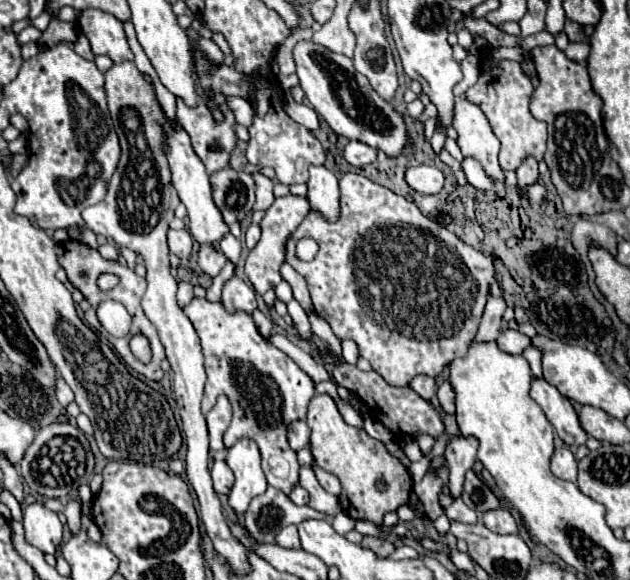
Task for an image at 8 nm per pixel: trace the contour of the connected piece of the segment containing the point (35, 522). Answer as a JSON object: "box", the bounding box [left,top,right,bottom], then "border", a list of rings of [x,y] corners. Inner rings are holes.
{"box":[23,501,63,553],"border":[[[35,501],[25,507],[23,527],[25,527],[25,539],[31,545],[41,549],[43,553],[57,551],[63,535],[63,523],[59,521],[55,511],[43,505],[43,501]]]}

